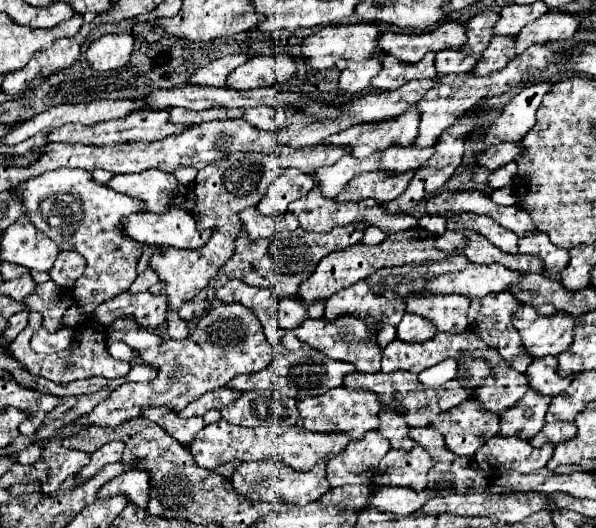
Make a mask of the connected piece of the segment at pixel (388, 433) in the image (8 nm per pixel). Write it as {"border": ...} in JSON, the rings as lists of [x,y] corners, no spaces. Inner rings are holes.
{"border":[[[389,409],[381,411],[379,433],[391,443],[393,449],[411,451],[415,447],[415,443],[407,435],[407,431],[409,431],[409,427],[405,425],[405,421],[401,421],[401,417],[397,417],[397,413],[389,413]]]}

